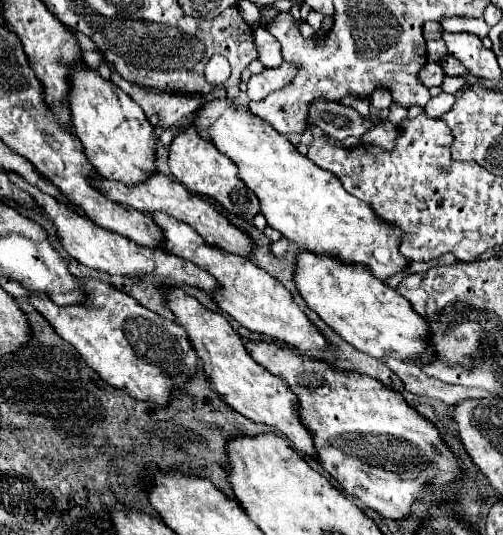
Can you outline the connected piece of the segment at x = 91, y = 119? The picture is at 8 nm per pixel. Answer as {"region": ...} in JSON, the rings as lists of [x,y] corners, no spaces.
{"region":[[[79,66],[71,72],[69,106],[75,134],[83,142],[89,162],[101,176],[123,180],[123,184],[141,184],[141,180],[147,180],[153,172],[157,172],[157,136],[153,136],[153,126],[145,120],[141,108],[119,86],[103,80],[97,70]]]}

